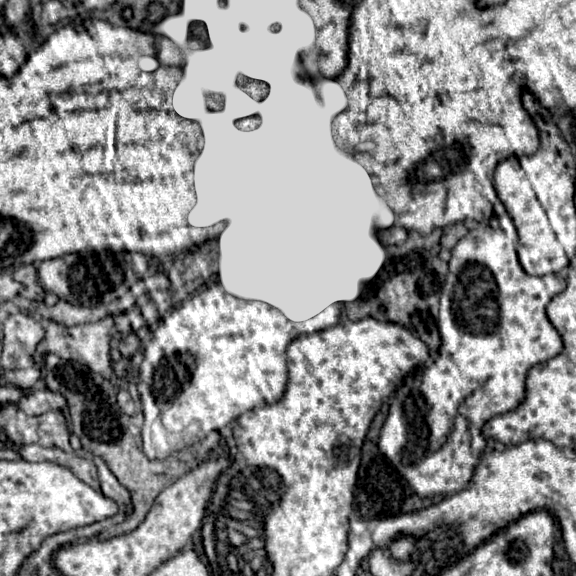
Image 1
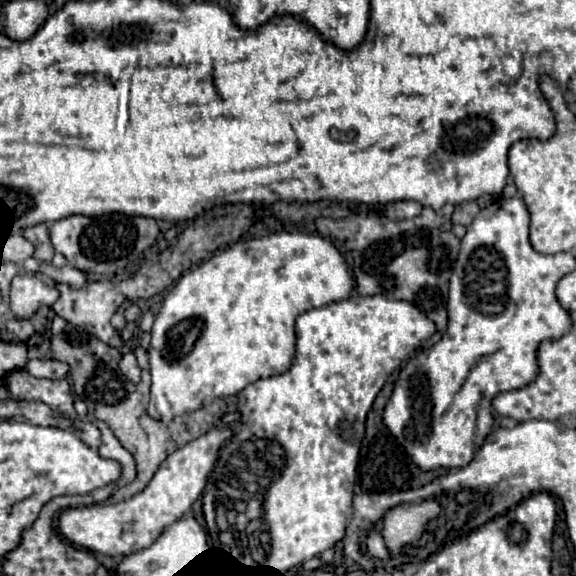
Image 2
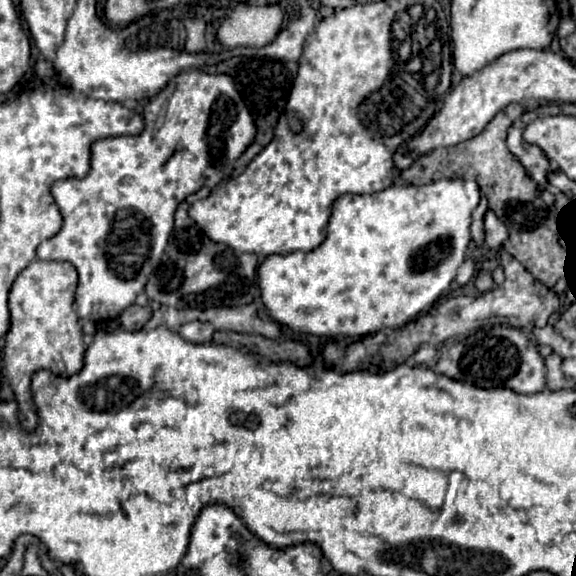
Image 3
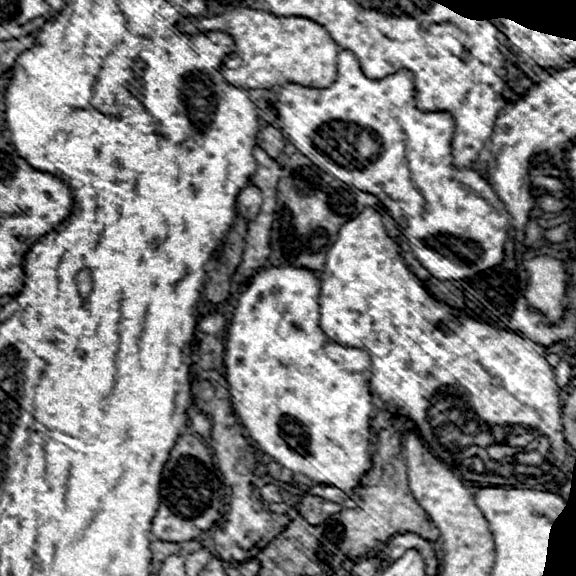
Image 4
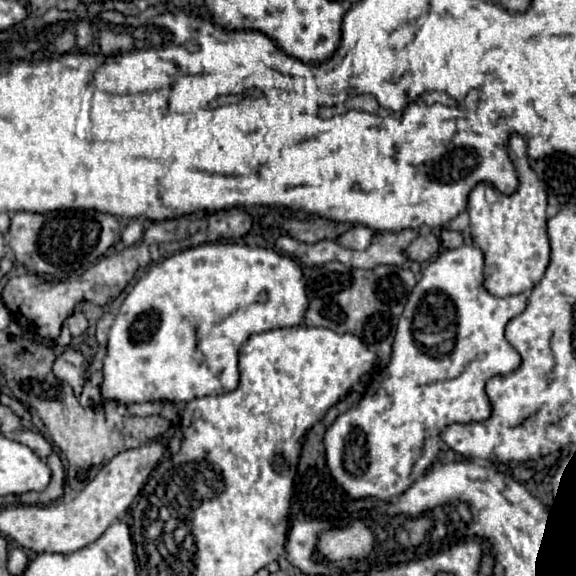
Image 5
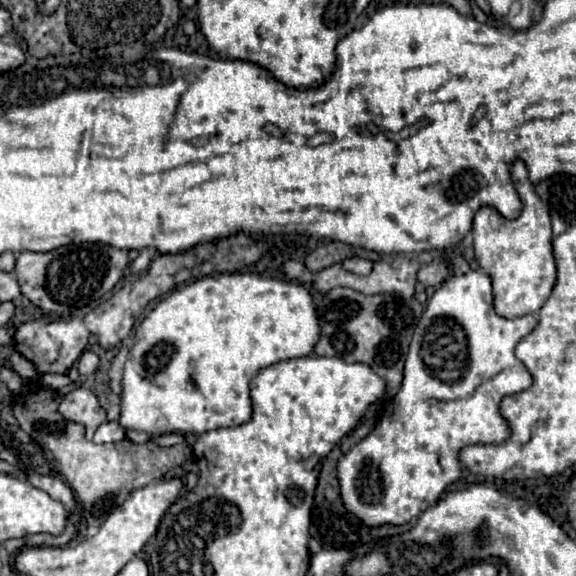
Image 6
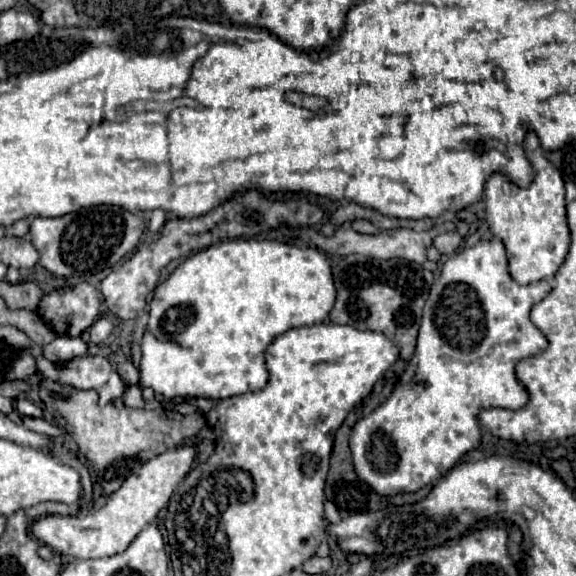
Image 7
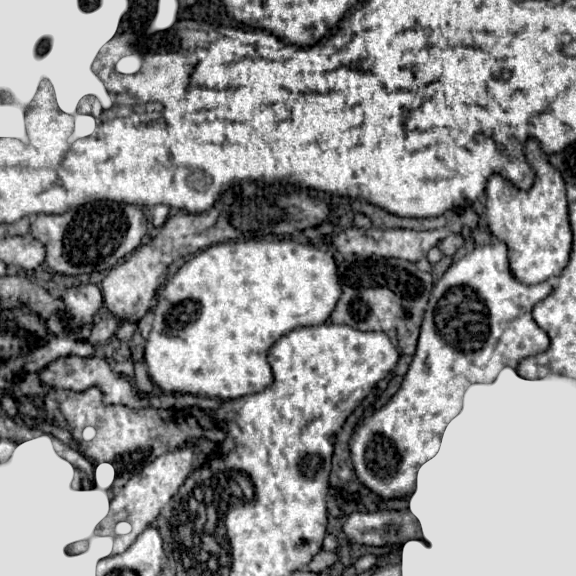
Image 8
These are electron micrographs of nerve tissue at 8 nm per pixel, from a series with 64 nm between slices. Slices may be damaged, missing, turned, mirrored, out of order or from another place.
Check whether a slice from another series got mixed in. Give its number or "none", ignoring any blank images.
none

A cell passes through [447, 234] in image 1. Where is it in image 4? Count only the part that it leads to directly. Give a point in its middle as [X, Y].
[271, 138]

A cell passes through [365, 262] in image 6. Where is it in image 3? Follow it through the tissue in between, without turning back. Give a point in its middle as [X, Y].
[202, 332]

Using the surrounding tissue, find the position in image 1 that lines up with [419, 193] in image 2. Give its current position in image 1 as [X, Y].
[409, 217]

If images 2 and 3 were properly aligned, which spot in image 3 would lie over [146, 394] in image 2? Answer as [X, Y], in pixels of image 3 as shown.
[485, 201]

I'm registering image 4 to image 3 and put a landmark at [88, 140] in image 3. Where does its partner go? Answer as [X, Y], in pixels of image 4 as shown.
[452, 116]

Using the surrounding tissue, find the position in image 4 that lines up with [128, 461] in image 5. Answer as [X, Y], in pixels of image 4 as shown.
[419, 472]

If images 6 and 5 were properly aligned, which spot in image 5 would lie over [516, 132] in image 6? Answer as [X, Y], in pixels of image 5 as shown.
[517, 111]

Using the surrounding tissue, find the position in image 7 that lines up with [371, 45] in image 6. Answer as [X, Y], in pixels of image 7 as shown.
[382, 11]

